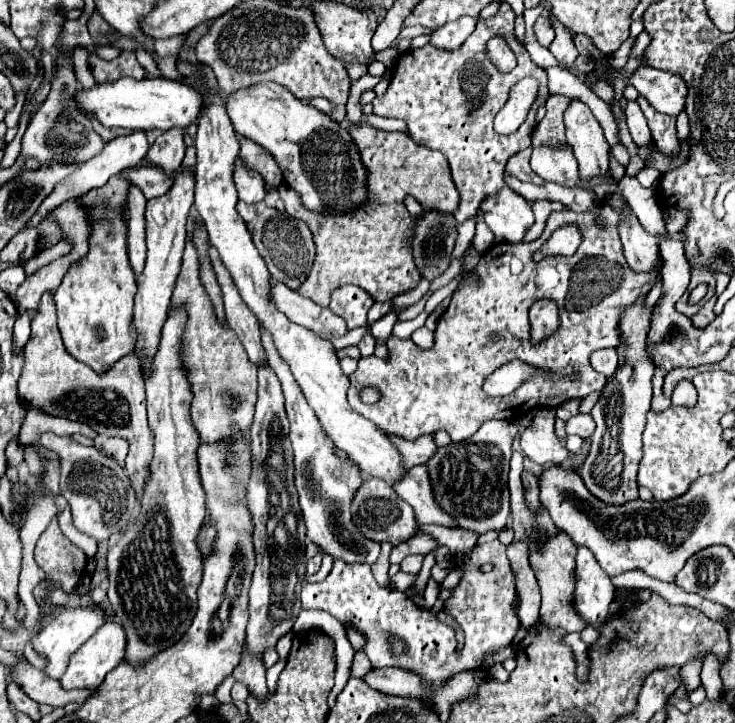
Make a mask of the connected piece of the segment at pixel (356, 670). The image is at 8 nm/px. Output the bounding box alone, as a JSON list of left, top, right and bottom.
[350,651,372,679]

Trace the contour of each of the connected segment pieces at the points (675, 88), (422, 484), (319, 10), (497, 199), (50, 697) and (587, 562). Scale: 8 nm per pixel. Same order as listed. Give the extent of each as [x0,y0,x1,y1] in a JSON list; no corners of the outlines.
[[630,67,688,115],[392,465,456,527],[312,1,376,65],[480,187,534,243],[14,657,88,707],[574,545,614,625]]

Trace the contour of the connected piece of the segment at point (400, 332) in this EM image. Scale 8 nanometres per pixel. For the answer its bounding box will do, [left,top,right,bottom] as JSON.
[392,311,430,339]

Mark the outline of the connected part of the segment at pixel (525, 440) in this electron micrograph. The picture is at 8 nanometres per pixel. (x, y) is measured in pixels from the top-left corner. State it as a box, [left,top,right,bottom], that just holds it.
[520,407,570,467]

